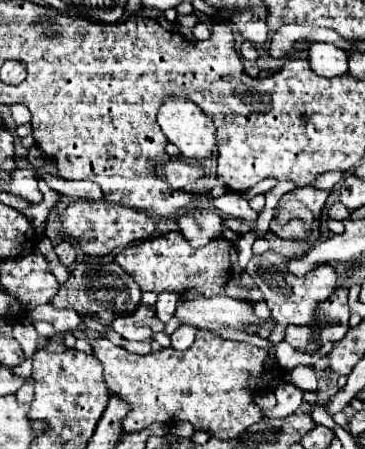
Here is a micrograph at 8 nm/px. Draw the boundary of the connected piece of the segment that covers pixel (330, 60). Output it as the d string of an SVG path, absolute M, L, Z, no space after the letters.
M316 42L308 50L308 62L318 76L344 76L348 72L348 56L334 44Z

